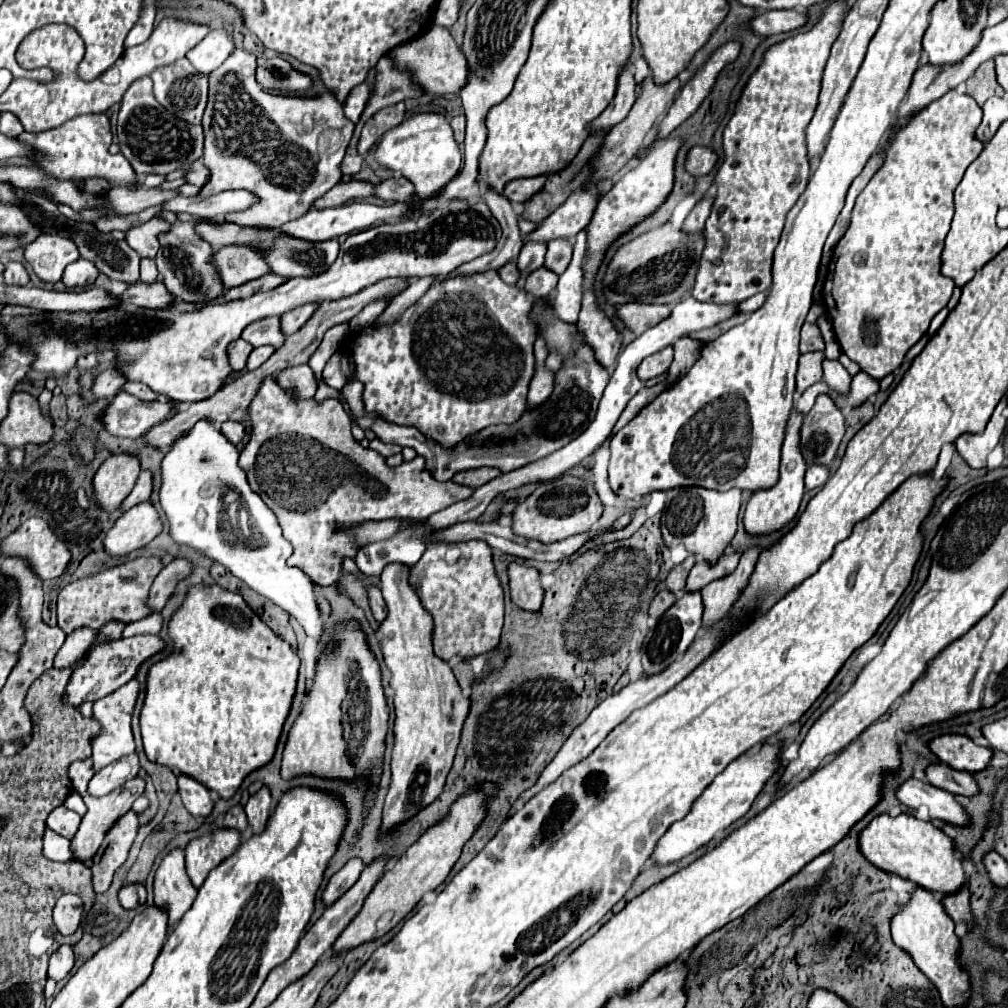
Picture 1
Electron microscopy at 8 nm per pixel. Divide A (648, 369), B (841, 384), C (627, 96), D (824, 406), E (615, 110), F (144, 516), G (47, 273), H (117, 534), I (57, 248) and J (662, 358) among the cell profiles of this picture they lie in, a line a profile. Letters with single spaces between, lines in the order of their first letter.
A J
B
C E
D
F H
G I

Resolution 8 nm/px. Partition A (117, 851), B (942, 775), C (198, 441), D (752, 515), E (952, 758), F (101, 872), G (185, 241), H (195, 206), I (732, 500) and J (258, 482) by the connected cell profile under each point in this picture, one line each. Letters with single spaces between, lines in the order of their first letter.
A F
B
C
D
E
G
H
I
J

